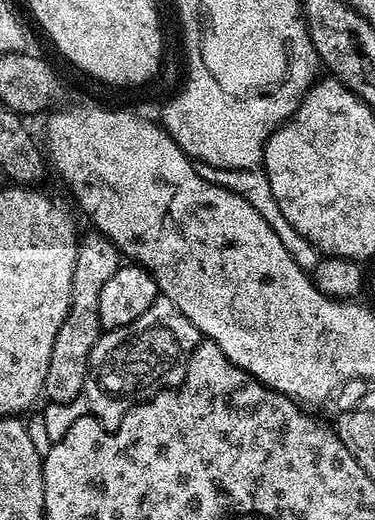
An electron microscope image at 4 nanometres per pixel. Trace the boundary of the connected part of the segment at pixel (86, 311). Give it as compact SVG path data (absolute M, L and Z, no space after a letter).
M89 230L89 235L79 240L74 265L74 285L72 286L72 304L66 313L66 321L62 321L62 329L58 329L58 337L54 337L54 353L50 353L50 369L46 373L43 398L52 403L72 403L83 396L88 381L88 362L94 345L102 334L98 317L98 297L102 297L102 289L106 281L118 273L122 265L122 251L99 231Z

